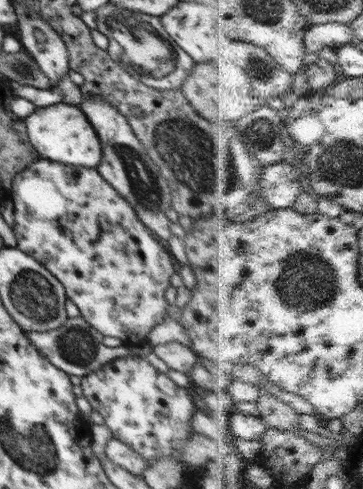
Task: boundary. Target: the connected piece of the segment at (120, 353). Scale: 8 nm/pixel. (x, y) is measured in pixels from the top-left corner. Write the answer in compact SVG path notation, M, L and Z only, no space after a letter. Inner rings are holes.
M81 317L68 318L60 327L48 331L23 331L28 341L38 350L38 353L52 362L56 368L60 368L69 375L86 376L110 361L135 355L125 344L117 348L108 348L103 344L103 335L90 327Z

